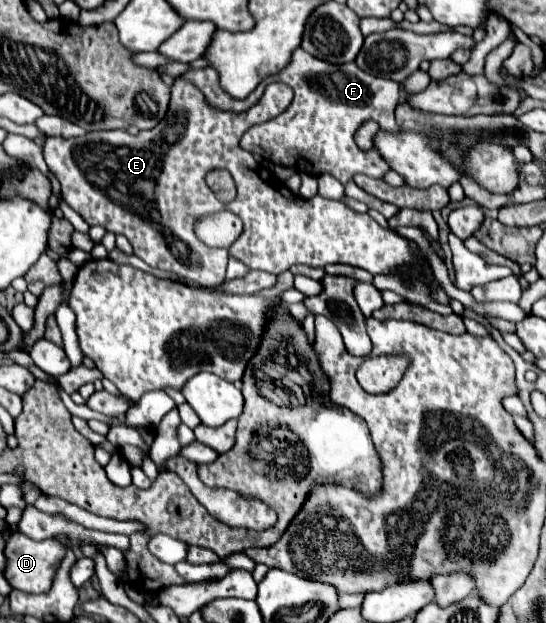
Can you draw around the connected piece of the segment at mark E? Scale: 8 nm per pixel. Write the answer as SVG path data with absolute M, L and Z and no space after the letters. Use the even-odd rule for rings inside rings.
M182 76L174 78L170 90L166 118L152 130L144 130L136 136L126 130L108 130L88 132L68 140L46 140L44 160L58 178L66 204L90 226L102 226L112 234L124 234L134 254L148 266L190 278L202 286L224 282L230 254L250 270L264 270L270 274L282 274L294 264L324 268L340 262L364 268L370 274L394 274L408 282L412 274L402 272L402 266L408 266L428 288L432 300L450 304L450 296L436 276L426 276L424 272L424 264L430 264L428 256L420 248L416 252L408 238L382 228L368 214L352 212L340 200L322 196L304 200L292 194L272 170L260 166L250 152L240 148L240 138L250 126L266 122L290 106L290 86L282 82L270 84L258 104L242 114L210 110L202 92L190 86ZM216 168L224 168L234 176L238 194L230 204L220 204L206 186L206 174ZM218 210L230 210L244 220L244 232L230 250L208 248L196 240L192 230L198 216ZM180 242L188 250L180 250Z

